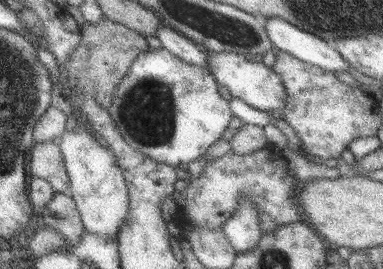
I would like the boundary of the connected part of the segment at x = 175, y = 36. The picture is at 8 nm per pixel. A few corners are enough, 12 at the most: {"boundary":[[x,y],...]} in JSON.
{"boundary":[[160,26],[162,47],[207,68],[206,49],[172,26]]}

